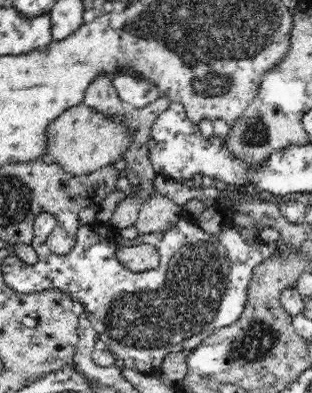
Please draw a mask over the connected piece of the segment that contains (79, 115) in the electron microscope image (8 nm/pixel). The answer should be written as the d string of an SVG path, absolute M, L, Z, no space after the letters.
M87 105L65 110L49 127L45 159L57 163L72 175L85 175L123 157L130 144L130 130L126 124L112 120Z

